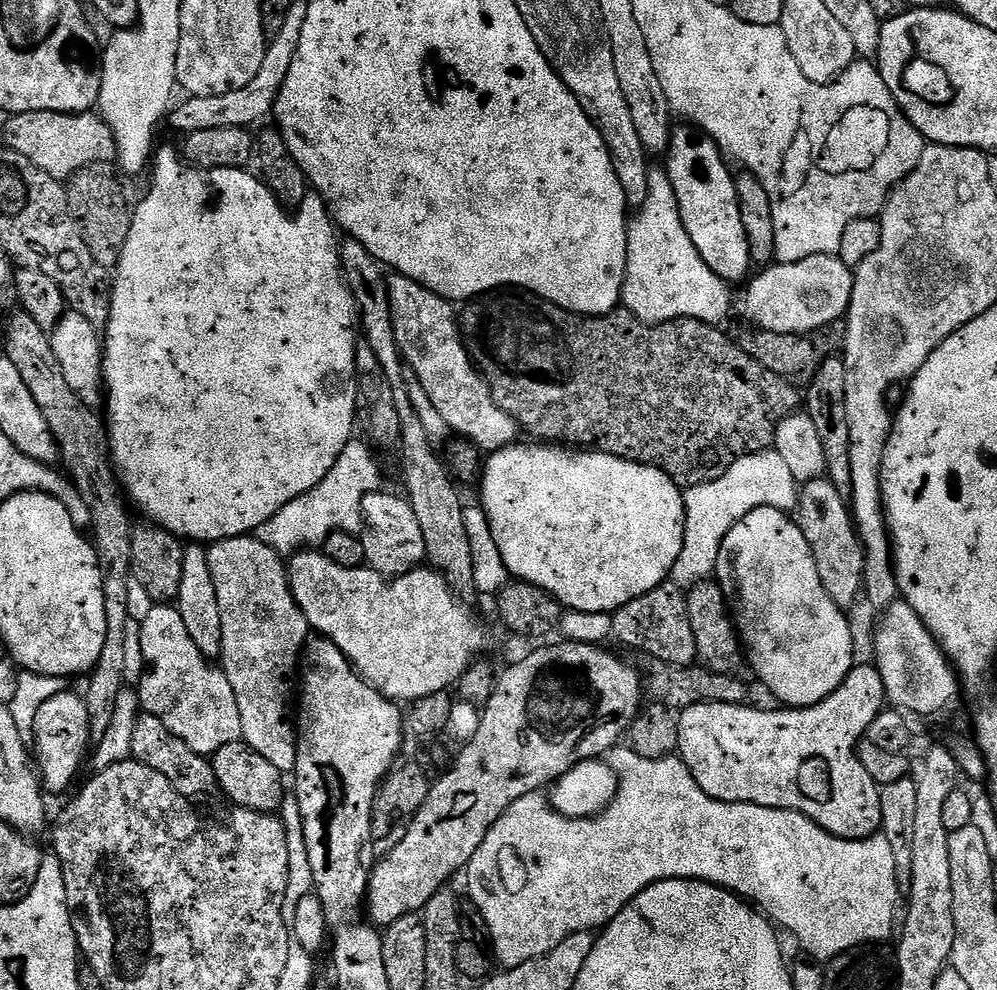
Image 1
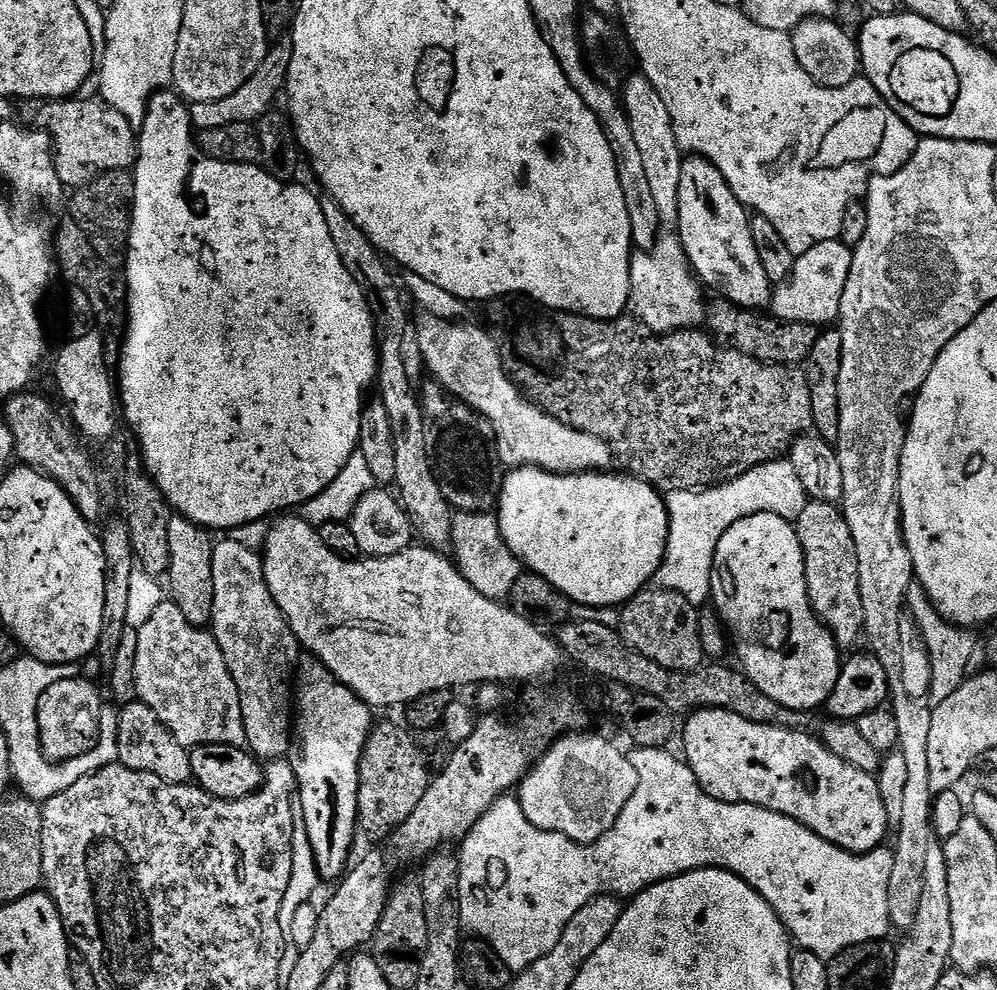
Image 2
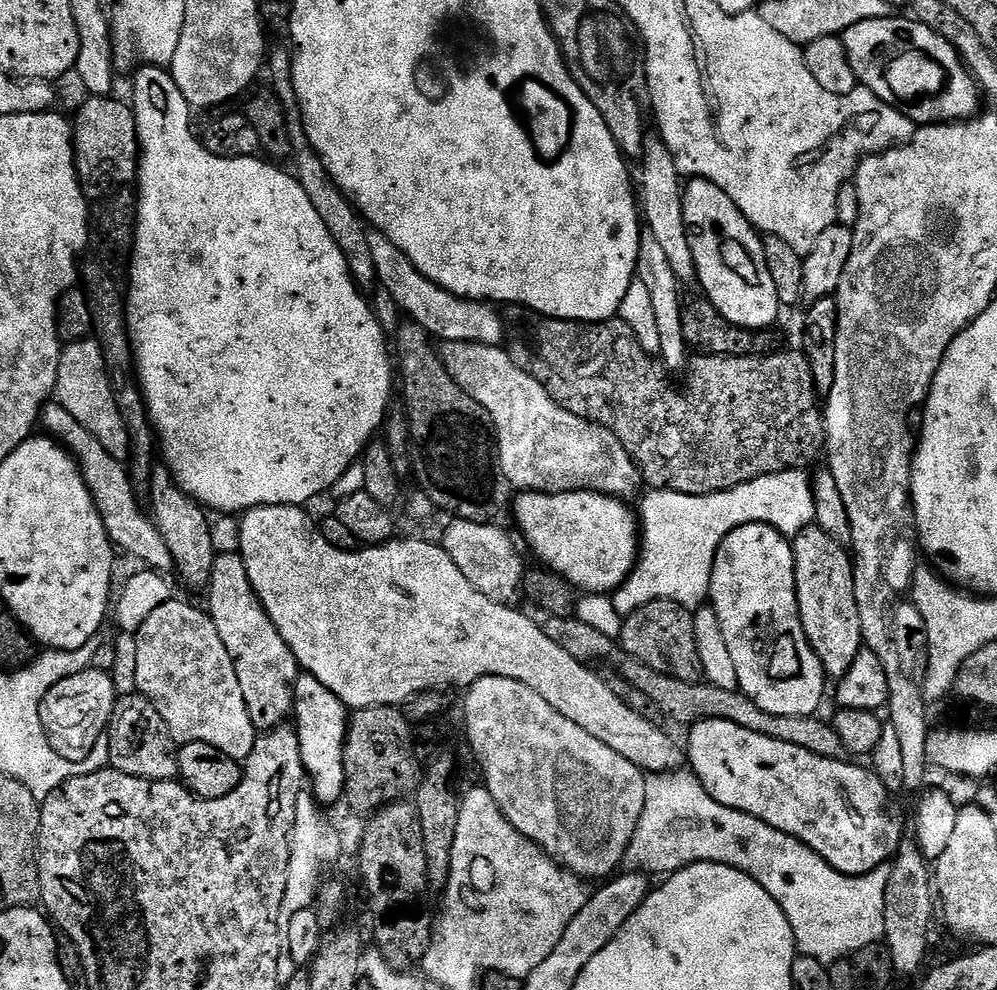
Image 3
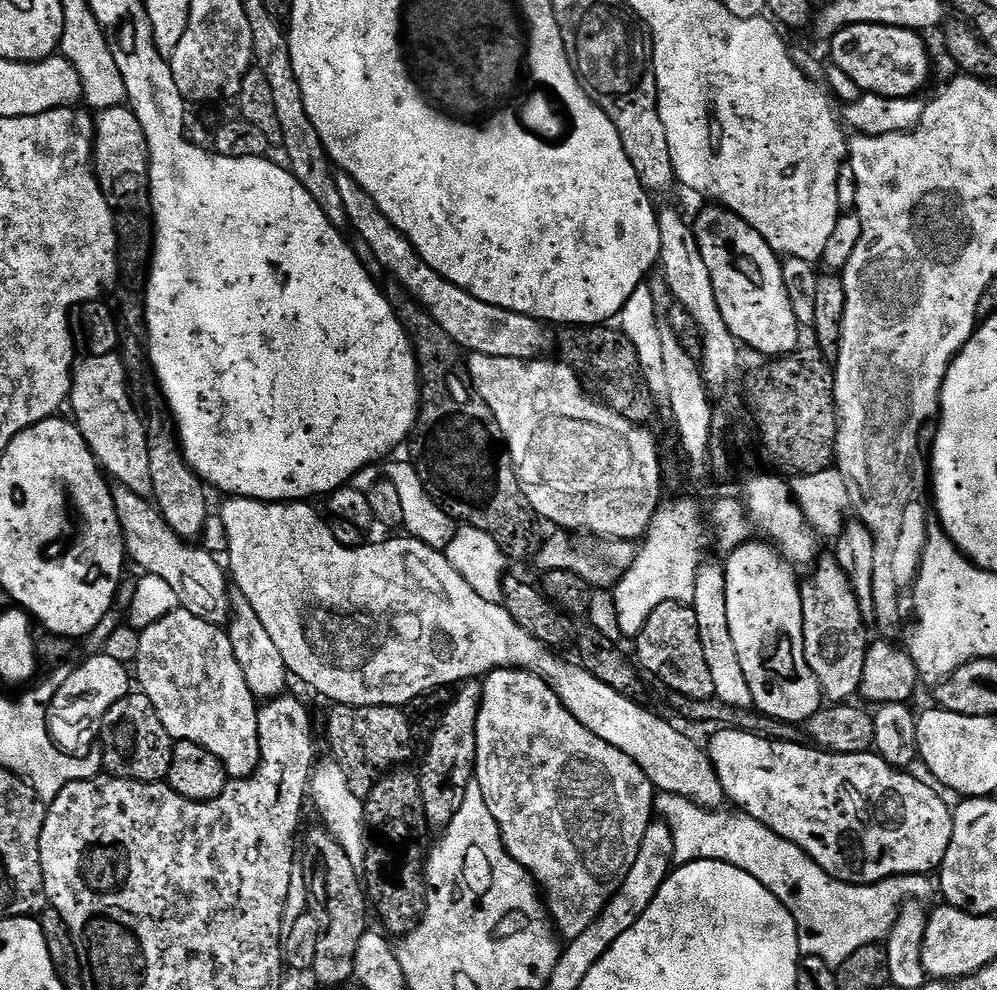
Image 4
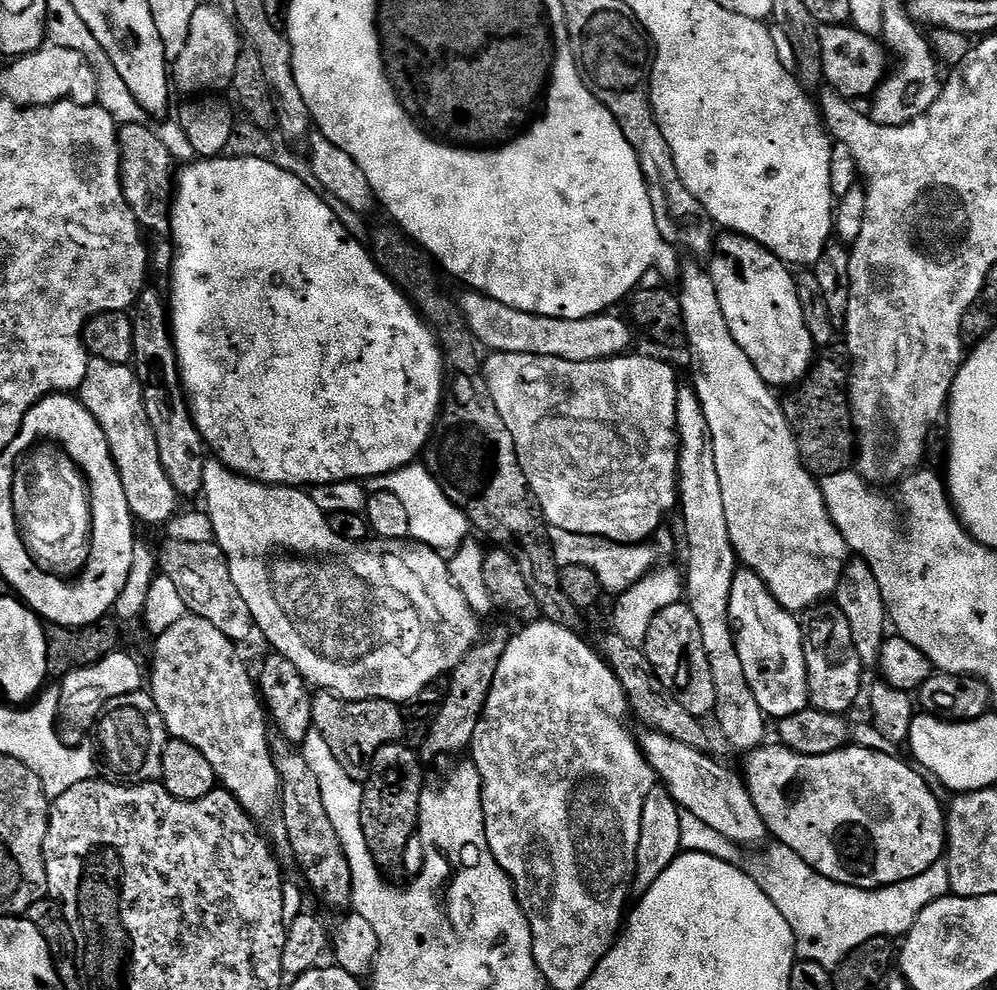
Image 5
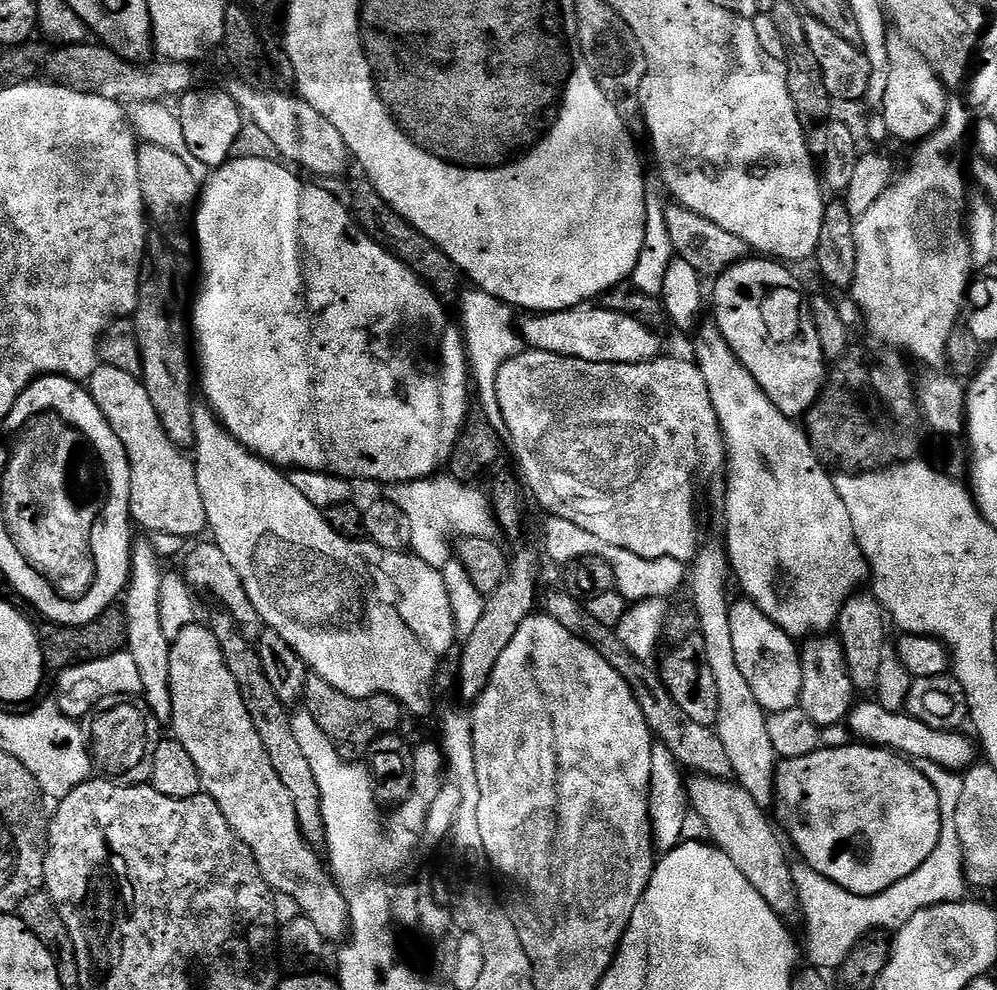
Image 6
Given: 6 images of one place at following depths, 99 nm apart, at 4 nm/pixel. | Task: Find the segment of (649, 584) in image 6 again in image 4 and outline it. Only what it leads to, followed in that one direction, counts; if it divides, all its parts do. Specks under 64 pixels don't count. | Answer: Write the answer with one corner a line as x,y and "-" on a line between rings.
554,530
545,540
541,550
535,551
532,558
537,573
553,572
554,570
570,570
578,574
588,586
594,590
605,588
610,590
624,577
626,570
633,564
636,557
635,543
628,540
616,540
608,537
598,537
582,534
570,538
571,533
566,530

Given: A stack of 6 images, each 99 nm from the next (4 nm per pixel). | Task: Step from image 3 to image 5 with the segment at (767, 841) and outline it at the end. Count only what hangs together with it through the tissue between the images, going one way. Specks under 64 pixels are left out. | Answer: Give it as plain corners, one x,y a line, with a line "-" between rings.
681,811
680,821
682,845
686,846
687,851
713,856
744,869
750,878
754,878
754,882
758,882
766,898
778,906
778,914
790,922
790,930
796,939
797,957
818,962
818,966
829,970
835,970
851,952
858,950
858,946
874,938
903,937
914,926
918,914
930,906
930,902
938,902
952,891
950,870
944,862
930,866
930,870
918,878
891,884
887,890
858,890
818,874
818,870
802,862
802,858
798,858
798,854
794,854
794,850
785,844
769,843
765,856
748,857
744,856
745,849
741,845
730,842
730,838
722,838
718,830
706,826
706,822
694,818
694,814

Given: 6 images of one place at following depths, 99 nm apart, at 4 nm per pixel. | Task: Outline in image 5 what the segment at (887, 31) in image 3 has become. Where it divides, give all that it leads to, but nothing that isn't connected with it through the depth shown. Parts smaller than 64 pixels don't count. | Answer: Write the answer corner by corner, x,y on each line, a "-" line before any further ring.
824,26
820,28
822,66
827,87
847,100
871,97
889,75
889,53
875,36
867,36
851,26

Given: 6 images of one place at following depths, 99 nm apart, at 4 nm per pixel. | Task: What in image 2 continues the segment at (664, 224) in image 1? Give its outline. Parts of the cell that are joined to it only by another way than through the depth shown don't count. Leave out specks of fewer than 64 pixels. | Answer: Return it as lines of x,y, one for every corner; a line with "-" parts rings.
661,234
648,252
637,251
632,257
632,278
629,301
636,306
635,315
653,333
692,330
701,323
702,312
692,308
692,300
702,293
702,285
684,253
679,235

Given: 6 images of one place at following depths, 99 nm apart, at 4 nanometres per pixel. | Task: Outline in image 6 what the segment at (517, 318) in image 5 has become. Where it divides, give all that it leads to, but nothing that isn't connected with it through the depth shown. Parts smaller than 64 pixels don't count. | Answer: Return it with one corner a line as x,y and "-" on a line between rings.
581,306
567,308
564,312
532,314
527,319
524,328
522,324
522,340
529,349
538,352
549,352
566,358
582,358
582,362
607,364
646,364
661,355
660,340
651,327
633,317
627,317
626,314
614,313
601,306

